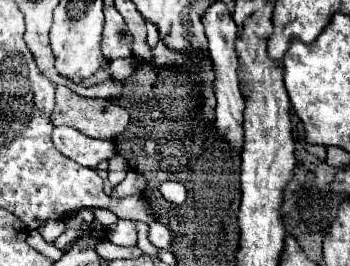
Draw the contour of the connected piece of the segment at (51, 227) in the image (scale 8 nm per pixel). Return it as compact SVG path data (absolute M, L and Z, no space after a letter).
M48 220L38 228L38 232L48 244L54 244L54 240L64 232L64 220Z

